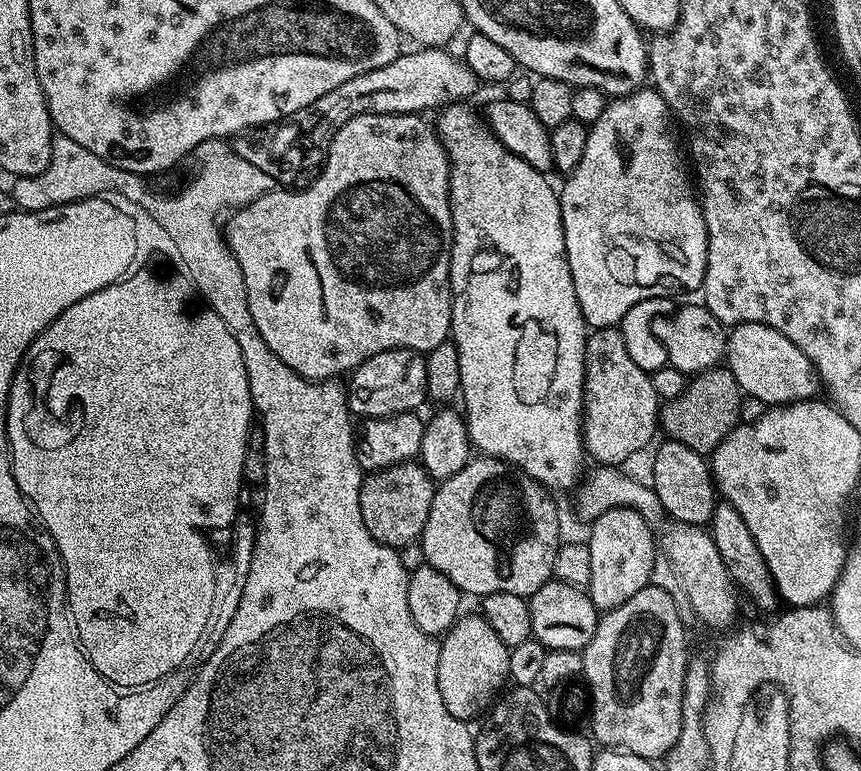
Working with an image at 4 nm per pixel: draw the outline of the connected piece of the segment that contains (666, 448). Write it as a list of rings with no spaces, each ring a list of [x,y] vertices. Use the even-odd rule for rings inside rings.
[[[665,439],[663,443],[652,460],[652,480],[650,479],[650,487],[659,498],[661,509],[667,515],[669,512],[675,523],[707,525],[718,503],[709,461],[701,453],[690,450],[690,446],[682,446],[682,442],[677,440]]]

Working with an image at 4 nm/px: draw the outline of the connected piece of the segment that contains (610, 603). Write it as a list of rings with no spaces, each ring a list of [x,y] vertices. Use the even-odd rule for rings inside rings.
[[[604,508],[600,514],[592,524],[592,533],[586,537],[590,550],[590,582],[586,591],[594,606],[601,613],[606,613],[612,608],[622,606],[622,602],[638,594],[638,590],[649,587],[653,571],[658,564],[658,540],[657,537],[656,540],[652,537],[653,525],[632,508]]]

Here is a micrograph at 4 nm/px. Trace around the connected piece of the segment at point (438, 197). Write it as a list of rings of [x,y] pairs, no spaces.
[[[362,114],[358,118],[350,118],[350,122],[346,122],[336,131],[332,139],[332,145],[326,150],[326,155],[322,160],[322,167],[319,169],[318,175],[311,184],[299,190],[273,190],[262,194],[254,202],[243,205],[231,213],[232,216],[226,220],[226,227],[223,229],[224,238],[228,249],[234,254],[234,258],[238,262],[238,266],[242,270],[242,282],[246,282],[246,302],[250,306],[250,318],[254,318],[254,326],[258,326],[258,334],[262,334],[262,342],[266,342],[266,346],[270,346],[270,350],[282,362],[286,362],[286,366],[290,366],[290,370],[294,370],[299,376],[305,376],[307,380],[335,380],[343,377],[345,374],[351,374],[356,371],[356,367],[362,362],[366,362],[370,358],[374,358],[374,354],[382,354],[386,350],[394,350],[395,348],[409,348],[421,354],[427,354],[430,350],[434,350],[434,346],[442,346],[450,336],[452,331],[452,287],[450,286],[450,262],[452,261],[452,215],[450,214],[450,192],[448,191],[448,183],[450,182],[450,174],[452,166],[448,162],[448,151],[444,149],[444,141],[440,139],[437,129],[432,128],[424,121],[425,117],[420,114],[410,116],[395,116],[394,114]]]

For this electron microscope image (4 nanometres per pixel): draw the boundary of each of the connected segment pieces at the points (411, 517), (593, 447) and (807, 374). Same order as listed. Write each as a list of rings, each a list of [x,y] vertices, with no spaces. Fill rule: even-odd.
[[[404,461],[369,473],[361,481],[359,506],[371,536],[378,543],[397,550],[415,543],[424,532],[435,489],[435,481],[417,461]]]
[[[619,327],[614,328],[598,328],[589,335],[588,345],[586,346],[586,358],[584,359],[584,423],[582,431],[584,433],[584,446],[589,457],[596,459],[595,463],[600,466],[620,466],[623,460],[628,460],[631,456],[636,456],[652,439],[655,438],[656,432],[658,436],[658,425],[660,422],[660,409],[662,400],[656,395],[654,386],[652,385],[652,377],[649,373],[642,370],[642,366],[637,366],[630,358],[630,354],[626,354],[626,342],[622,342],[622,334]]]
[[[737,324],[728,332],[726,366],[734,374],[741,393],[758,398],[765,406],[811,400],[818,392],[818,377],[810,358],[806,358],[806,354],[802,354],[802,350],[798,350],[798,346],[794,346],[786,334],[778,334],[778,330],[765,324]]]

